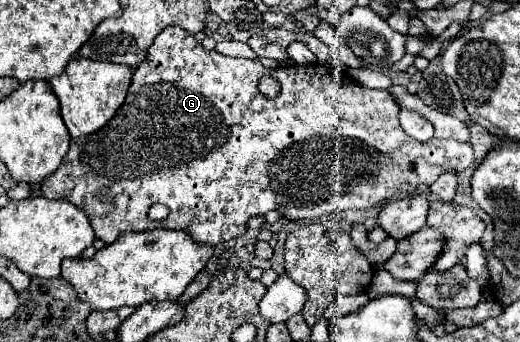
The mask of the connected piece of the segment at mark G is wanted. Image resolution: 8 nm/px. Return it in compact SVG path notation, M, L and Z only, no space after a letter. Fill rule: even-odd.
M169 26L157 34L157 38L153 40L153 44L147 50L145 62L141 62L135 68L133 78L131 78L131 88L127 92L123 106L117 110L117 114L99 132L71 140L71 148L67 152L65 160L61 162L61 166L41 182L41 192L45 198L67 200L67 202L75 204L77 208L81 208L87 214L87 218L91 220L95 236L99 240L103 240L105 244L115 242L115 238L123 232L147 232L147 230L155 230L155 228L169 228L169 230L187 232L199 244L215 246L215 244L227 242L231 238L237 238L239 234L245 232L245 222L249 218L263 216L271 210L279 210L285 220L303 220L303 218L315 220L321 214L343 212L349 208L367 210L367 208L381 206L395 196L413 196L413 194L417 194L417 188L421 184L431 186L437 180L437 176L441 176L443 172L461 172L461 170L467 170L475 162L471 144L463 144L457 140L439 140L439 138L433 138L429 142L419 142L419 140L409 138L397 120L399 112L399 105L387 90L365 88L361 84L357 84L349 74L341 72L339 68L335 68L331 64L303 64L303 66L289 64L289 66L265 68L265 66L261 66L259 60L229 58L229 56L223 56L215 50L205 50L189 32L185 32L177 26ZM263 76L271 76L279 82L281 90L279 90L277 98L267 98L259 92L259 82ZM155 202L165 204L169 208L169 216L161 222L153 222L147 218L147 210Z

